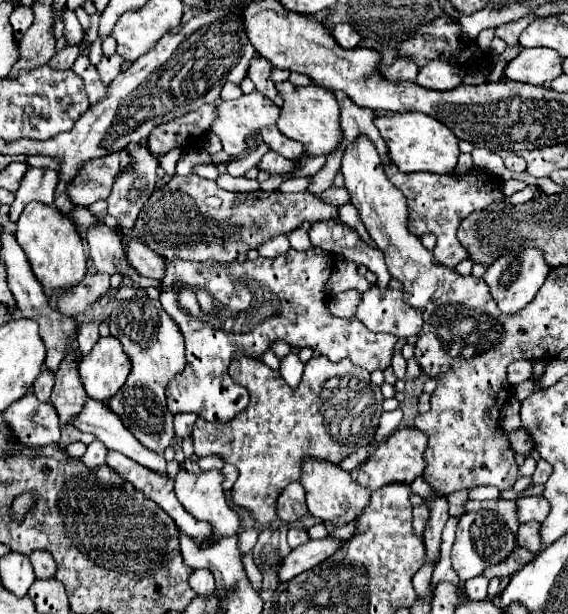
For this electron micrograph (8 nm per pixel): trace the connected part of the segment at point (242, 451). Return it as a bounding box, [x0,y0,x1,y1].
[192,357,382,523]

